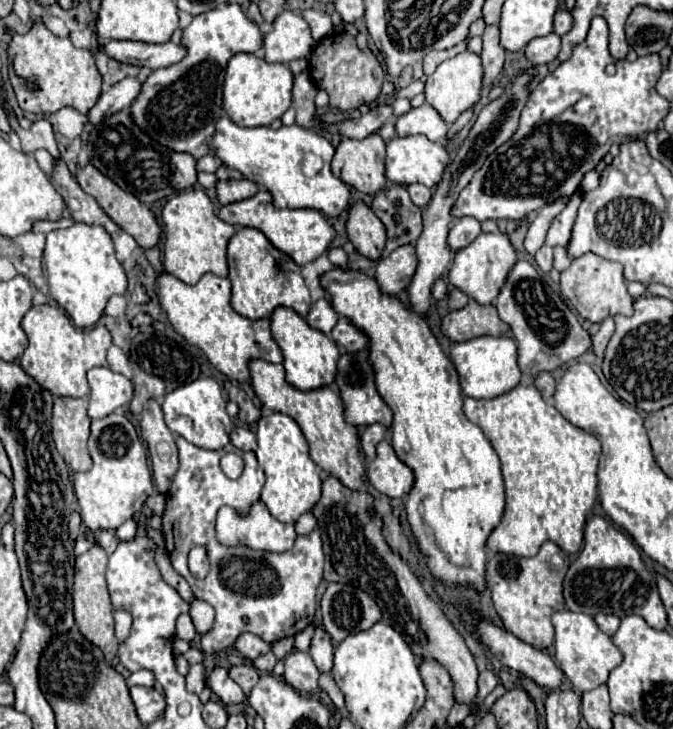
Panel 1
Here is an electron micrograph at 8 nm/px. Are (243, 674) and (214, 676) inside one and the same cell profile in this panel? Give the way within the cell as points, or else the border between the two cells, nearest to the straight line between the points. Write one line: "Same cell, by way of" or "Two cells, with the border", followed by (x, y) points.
Two cells, with the border (228, 669), (229, 675), (243, 688), (245, 695)

